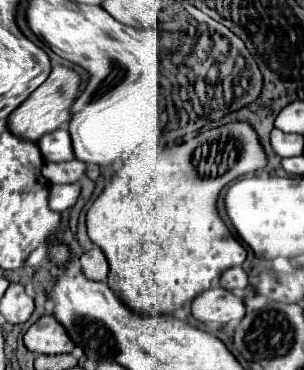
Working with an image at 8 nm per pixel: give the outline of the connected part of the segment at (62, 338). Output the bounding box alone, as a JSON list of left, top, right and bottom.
[23,314,75,354]

